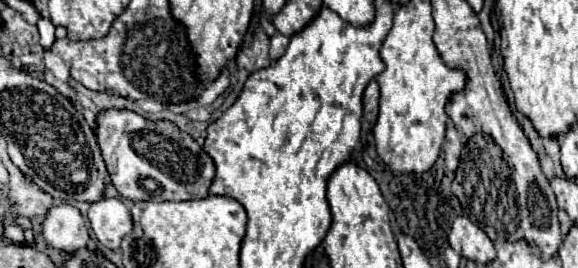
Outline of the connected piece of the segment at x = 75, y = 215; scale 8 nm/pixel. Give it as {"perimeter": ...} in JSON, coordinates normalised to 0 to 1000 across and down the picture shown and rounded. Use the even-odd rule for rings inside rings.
{"perimeter":[[[93,761],[83,776],[73,828],[73,881],[100,933],[125,940],[152,903],[152,851],[138,784],[125,761]]]}

